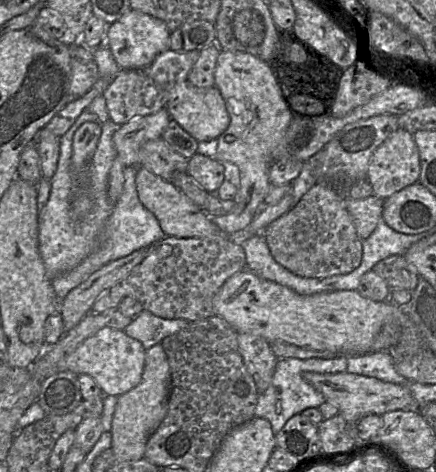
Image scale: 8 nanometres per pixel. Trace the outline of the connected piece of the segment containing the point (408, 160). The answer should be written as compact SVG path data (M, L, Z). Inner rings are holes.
M397 129L372 153L368 165L367 179L375 196L386 199L404 187L418 182L420 158L413 134L405 129Z

